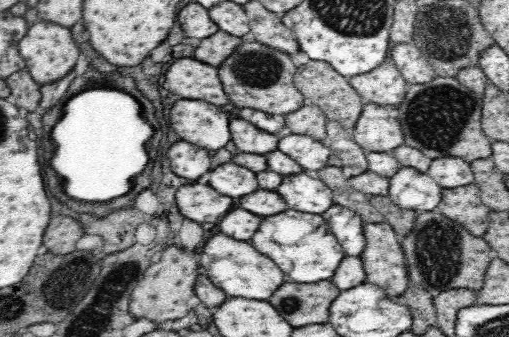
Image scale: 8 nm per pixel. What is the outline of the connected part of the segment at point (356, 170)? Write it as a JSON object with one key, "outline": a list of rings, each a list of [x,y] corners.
{"outline":[[[328,121],[326,127],[326,142],[343,160],[343,167],[353,168],[349,174],[355,176],[367,171],[368,161],[365,150],[353,142],[352,130],[346,129],[337,121]]]}

